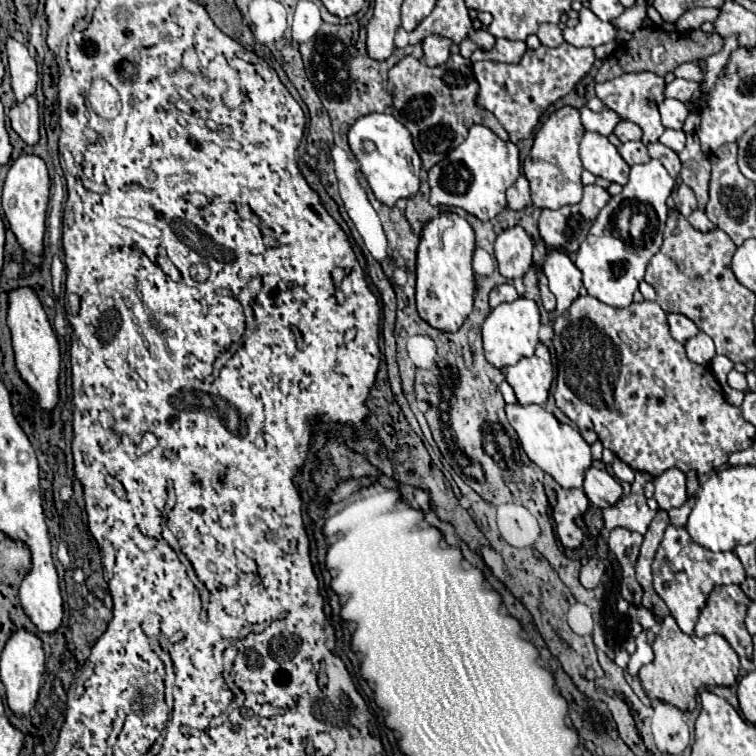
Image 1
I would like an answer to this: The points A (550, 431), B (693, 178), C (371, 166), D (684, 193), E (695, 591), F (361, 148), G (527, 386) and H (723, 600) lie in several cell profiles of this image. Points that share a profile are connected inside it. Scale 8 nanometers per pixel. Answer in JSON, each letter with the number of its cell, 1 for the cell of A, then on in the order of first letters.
{"A":1,"B":2,"C":3,"D":4,"E":5,"F":3,"G":6,"H":7}

